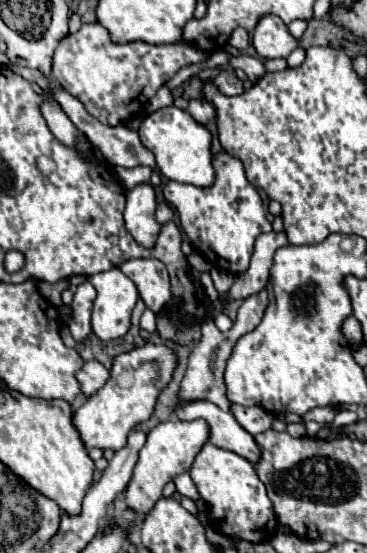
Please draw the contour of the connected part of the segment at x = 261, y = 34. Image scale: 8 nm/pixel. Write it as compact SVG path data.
M265 16L259 20L251 44L263 60L287 58L297 48L297 40L291 38L287 26L277 16Z

